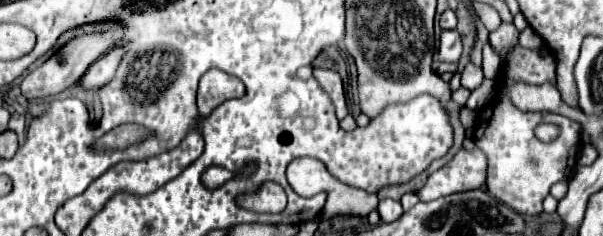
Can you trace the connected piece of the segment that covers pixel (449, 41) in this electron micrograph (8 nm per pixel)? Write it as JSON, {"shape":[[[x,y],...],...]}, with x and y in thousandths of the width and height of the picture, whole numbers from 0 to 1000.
{"shape":[[[735,127],[730,148],[730,258],[760,258],[766,233],[766,174],[758,127]]]}

